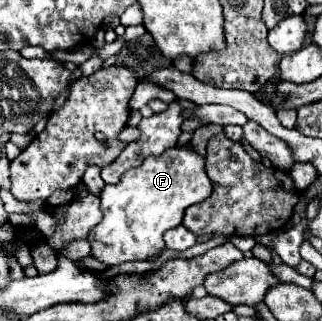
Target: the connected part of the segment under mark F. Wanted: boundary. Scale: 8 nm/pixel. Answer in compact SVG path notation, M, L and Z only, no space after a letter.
M171 147L159 157L147 157L143 165L129 169L117 185L101 191L103 219L89 233L93 257L105 265L125 261L145 261L165 249L163 233L183 221L185 209L205 201L213 193L213 183L205 173L205 157L189 147Z

